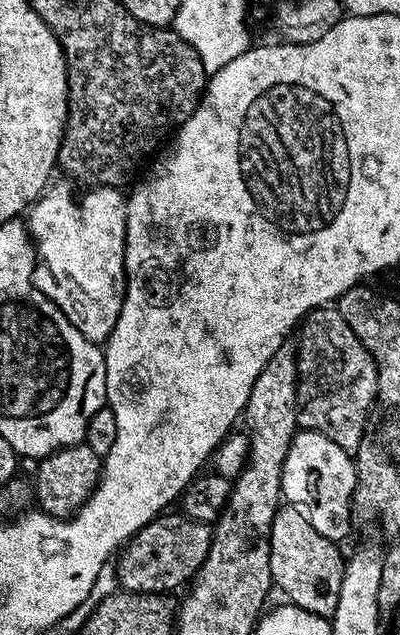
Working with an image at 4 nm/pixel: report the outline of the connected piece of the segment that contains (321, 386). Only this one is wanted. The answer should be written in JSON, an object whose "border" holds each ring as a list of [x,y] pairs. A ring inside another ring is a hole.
{"border":[[[334,306],[318,307],[311,312],[301,324],[302,331],[303,340],[297,343],[298,426],[321,433],[341,445],[341,449],[353,453],[359,447],[379,388],[375,358]]]}

